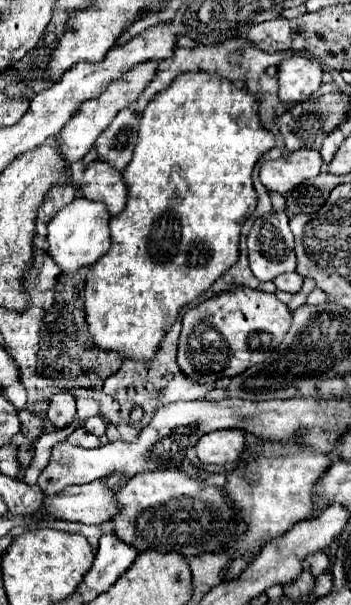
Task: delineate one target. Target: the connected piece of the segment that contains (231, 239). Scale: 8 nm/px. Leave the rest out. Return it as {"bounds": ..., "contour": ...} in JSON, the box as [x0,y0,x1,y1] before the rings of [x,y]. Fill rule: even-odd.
{"bounds":[85,74,275,360],"contour":[[[183,74],[179,76],[167,90],[159,92],[145,108],[141,116],[141,128],[139,128],[139,142],[135,146],[133,158],[129,166],[123,170],[123,180],[127,184],[127,204],[123,212],[109,220],[111,230],[111,250],[99,258],[87,272],[87,286],[85,286],[85,320],[89,326],[89,332],[93,334],[95,344],[105,352],[117,352],[123,358],[129,360],[149,360],[153,354],[157,354],[157,346],[161,344],[161,338],[167,334],[169,326],[175,324],[179,308],[193,302],[201,292],[209,290],[209,286],[227,272],[239,258],[239,234],[241,224],[249,212],[249,204],[257,204],[257,194],[251,182],[251,172],[255,162],[275,144],[275,136],[267,132],[257,116],[259,104],[253,94],[245,88],[235,88],[229,82],[209,76],[209,74]]]}

